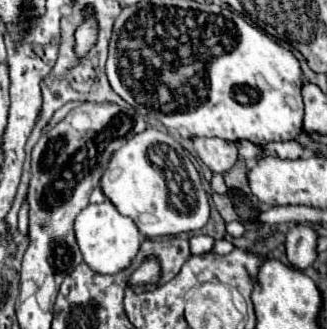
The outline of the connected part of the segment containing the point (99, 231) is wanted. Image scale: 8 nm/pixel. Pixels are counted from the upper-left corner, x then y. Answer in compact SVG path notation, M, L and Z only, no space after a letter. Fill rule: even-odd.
M107 199L103 203L87 205L79 217L75 219L75 237L79 243L79 249L83 253L83 261L97 273L113 275L121 269L129 267L131 259L137 255L139 245L143 241L139 229L135 227L135 221L129 217L123 217L117 207Z

